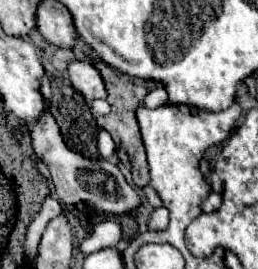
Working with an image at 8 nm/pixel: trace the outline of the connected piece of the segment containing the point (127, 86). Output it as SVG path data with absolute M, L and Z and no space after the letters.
M97 62L95 64L97 68L101 68L101 76L105 78L105 86L107 86L107 102L111 104L111 112L107 116L99 116L97 118L97 124L107 130L111 134L111 138L129 154L131 158L131 174L133 174L133 184L143 188L147 182L149 182L149 166L147 166L147 158L145 158L145 148L143 148L143 140L141 140L141 130L139 130L139 124L137 124L137 118L135 118L135 110L139 104L143 104L145 96L147 96L147 88L143 84L135 84L131 80L123 80L119 76L117 70L105 66L103 62Z

